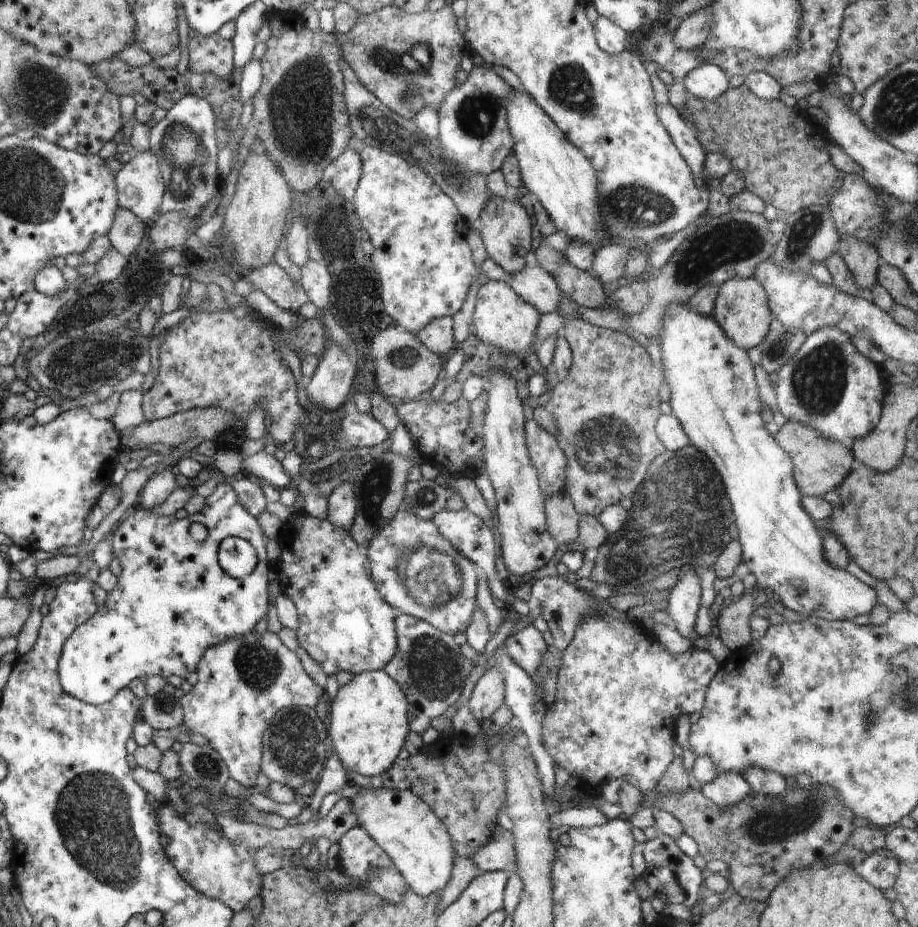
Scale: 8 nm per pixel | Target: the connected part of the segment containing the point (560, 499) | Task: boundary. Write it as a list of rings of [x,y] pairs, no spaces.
[[[565,492],[552,494],[545,500],[546,528],[558,544],[569,544],[577,540],[580,515]]]

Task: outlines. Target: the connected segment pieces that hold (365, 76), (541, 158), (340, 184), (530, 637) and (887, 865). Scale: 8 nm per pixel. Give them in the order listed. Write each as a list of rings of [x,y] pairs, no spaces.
[[[384,6],[381,10],[359,14],[356,24],[345,34],[337,33],[336,44],[340,46],[343,60],[352,68],[365,90],[388,106],[388,110],[406,120],[415,119],[422,108],[440,110],[444,98],[457,84],[456,72],[461,68],[462,58],[468,52],[465,36],[459,30],[451,6],[437,12],[409,14],[396,6]]]
[[[510,86],[510,94],[504,106],[508,130],[514,140],[513,154],[518,160],[523,186],[538,198],[552,218],[554,226],[573,242],[597,247],[611,242],[610,234],[606,234],[606,230],[602,228],[602,220],[598,214],[598,178],[584,154],[570,143],[562,130],[558,129],[528,94]]]
[[[347,147],[334,161],[336,176],[330,185],[346,202],[353,202],[356,188],[362,174],[360,154],[353,148]]]
[[[533,625],[526,626],[516,634],[508,636],[505,641],[505,652],[529,676],[538,670],[540,660],[549,648],[544,641],[543,634]]]
[[[885,851],[870,854],[857,869],[866,883],[882,892],[894,885],[899,870],[896,859]]]

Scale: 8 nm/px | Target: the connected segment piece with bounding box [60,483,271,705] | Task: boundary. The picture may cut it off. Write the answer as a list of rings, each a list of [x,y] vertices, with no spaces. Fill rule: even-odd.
[[[226,483],[218,484],[206,497],[200,512],[188,514],[182,520],[174,516],[154,516],[139,505],[128,508],[112,532],[114,557],[122,568],[116,588],[108,594],[103,609],[84,625],[78,626],[78,634],[70,638],[66,654],[61,654],[61,686],[81,702],[102,705],[142,676],[167,679],[174,675],[185,680],[188,674],[197,671],[198,662],[207,649],[254,632],[259,621],[267,616],[270,602],[268,561],[271,556],[266,549],[267,540],[257,520],[238,502],[234,488]],[[194,522],[200,522],[208,530],[203,542],[196,541],[188,532]],[[230,536],[246,539],[256,550],[258,564],[244,578],[230,577],[218,562],[218,546]]]

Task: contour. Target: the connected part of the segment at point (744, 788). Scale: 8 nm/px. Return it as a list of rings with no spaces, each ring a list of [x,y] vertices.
[[[721,772],[716,778],[704,786],[699,786],[703,796],[706,796],[716,806],[732,806],[744,802],[750,796],[752,788],[741,774]]]

